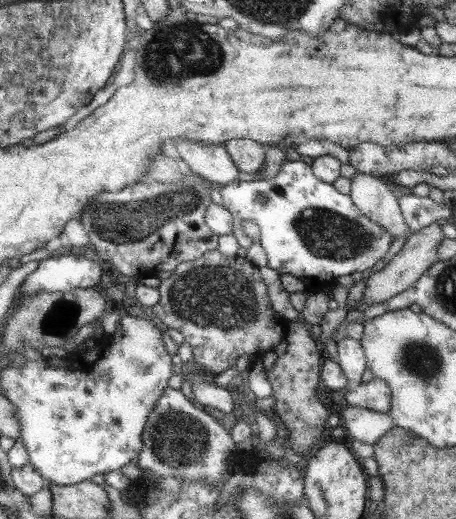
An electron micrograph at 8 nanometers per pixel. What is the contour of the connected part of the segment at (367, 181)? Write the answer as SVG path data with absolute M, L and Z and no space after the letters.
M356 172L350 180L348 195L357 210L382 227L393 241L411 234L401 215L398 198L381 177Z

